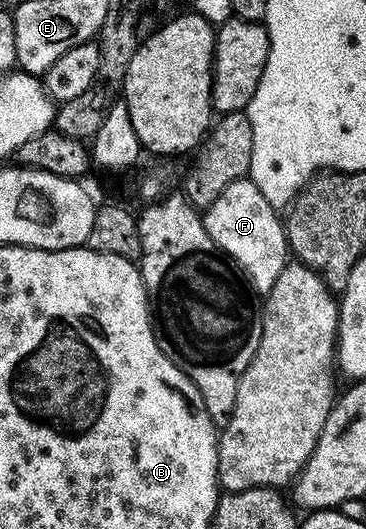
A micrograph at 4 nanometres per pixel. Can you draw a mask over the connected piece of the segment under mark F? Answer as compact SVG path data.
M246 177L231 181L231 185L219 193L215 205L204 208L203 218L207 233L211 233L211 241L215 241L219 249L223 249L240 265L253 290L268 293L287 262L285 224L278 208L271 206L252 179Z

